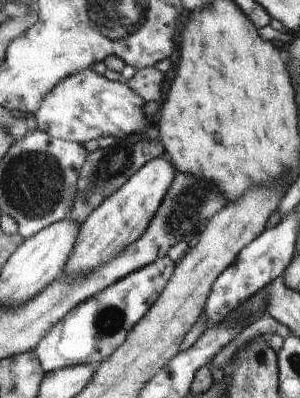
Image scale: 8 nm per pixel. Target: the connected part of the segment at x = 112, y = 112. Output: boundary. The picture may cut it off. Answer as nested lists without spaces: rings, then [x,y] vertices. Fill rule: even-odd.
[[[90,68],[89,70],[81,71],[76,75],[70,76],[69,78],[66,78],[64,82],[60,82],[57,86],[54,86],[53,90],[50,91],[50,93],[45,97],[44,101],[42,101],[41,106],[35,111],[34,117],[36,118],[36,122],[34,121],[34,125],[36,123],[38,124],[38,130],[42,130],[48,135],[54,136],[55,138],[70,140],[71,142],[78,142],[79,144],[83,145],[86,142],[93,142],[98,138],[105,138],[106,136],[116,137],[117,140],[120,140],[124,139],[124,137],[129,137],[132,134],[141,136],[150,134],[150,129],[152,129],[152,125],[154,125],[154,123],[152,123],[151,121],[151,127],[148,128],[148,121],[146,121],[146,117],[144,117],[144,101],[142,101],[141,96],[139,96],[137,92],[135,92],[133,88],[129,86],[128,83],[112,83],[112,81],[108,81],[108,79],[104,79],[104,77],[100,77],[100,79],[98,79],[98,75],[94,73],[92,68]]]

